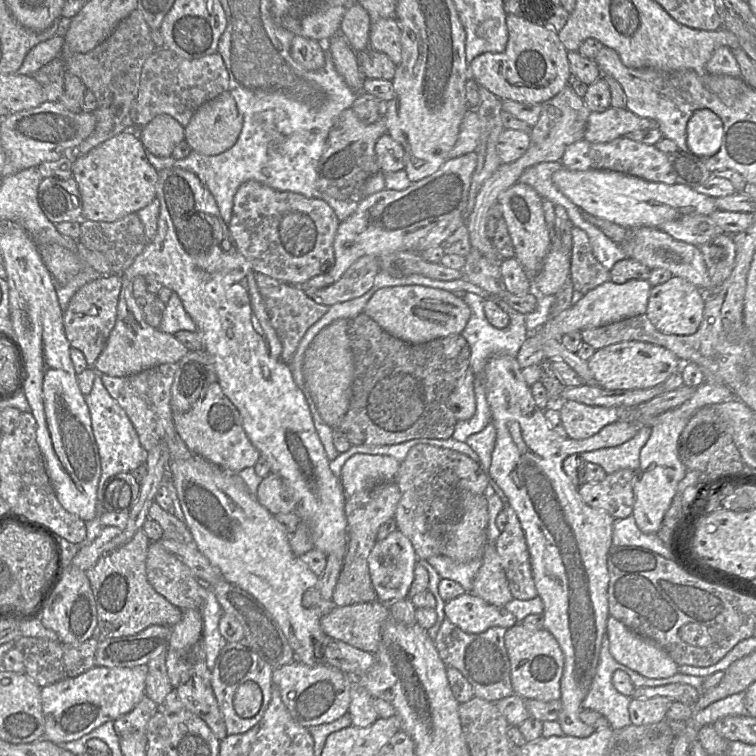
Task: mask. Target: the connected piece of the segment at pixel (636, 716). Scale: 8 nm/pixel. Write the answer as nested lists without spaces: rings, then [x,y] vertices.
[[[668,697],[632,699],[629,704],[631,724],[640,726],[665,720],[668,708],[674,701]]]

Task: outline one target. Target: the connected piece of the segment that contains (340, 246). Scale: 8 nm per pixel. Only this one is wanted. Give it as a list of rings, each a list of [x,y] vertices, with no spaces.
[[[474,152],[450,158],[434,174],[412,183],[402,191],[384,189],[363,197],[355,212],[339,224],[333,243],[334,266],[327,273],[315,276],[302,284],[302,290],[321,289],[337,282],[362,256],[414,251],[418,242],[439,223],[464,215],[476,165]]]

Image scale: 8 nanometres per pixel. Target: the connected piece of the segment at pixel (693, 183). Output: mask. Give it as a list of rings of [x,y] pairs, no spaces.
[[[662,137],[655,147],[666,155],[677,184],[696,188],[709,179],[711,172],[692,155],[680,150],[673,140]]]

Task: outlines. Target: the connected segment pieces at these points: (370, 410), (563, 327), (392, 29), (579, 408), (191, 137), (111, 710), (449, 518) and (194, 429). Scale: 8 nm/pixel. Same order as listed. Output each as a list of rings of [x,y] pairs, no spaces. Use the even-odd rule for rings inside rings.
[[[362,312],[356,317],[349,320],[347,335],[353,357],[354,377],[352,382],[352,390],[348,410],[341,419],[341,421],[338,423],[338,425],[334,428],[335,430],[340,431],[353,446],[394,445],[419,438],[452,438],[456,423],[458,421],[454,417],[454,414],[449,407],[449,397],[457,386],[458,380],[465,374],[465,372],[469,368],[471,355],[470,346],[461,334],[452,334],[422,344],[411,344],[408,342],[404,342],[387,333],[374,320],[372,320],[369,316]]]
[[[629,280],[623,284],[608,281],[588,291],[575,304],[556,317],[549,318],[540,328],[528,335],[516,357],[520,368],[543,363],[545,358],[542,345],[546,340],[561,341],[562,336],[573,331],[601,327],[625,318],[645,314],[651,288],[647,280]]]
[[[395,17],[372,24],[369,48],[386,54],[397,66],[401,62],[401,29]]]
[[[566,400],[559,403],[558,409],[567,437],[575,440],[587,439],[619,420],[617,407],[589,406]]]
[[[229,91],[202,105],[185,127],[185,141],[192,151],[206,156],[214,156],[230,149],[237,141],[242,129],[242,116],[235,99]]]
[[[147,665],[94,666],[76,677],[41,687],[44,738],[59,745],[78,740],[105,722],[115,721],[129,713],[146,695],[147,672]]]
[[[417,444],[400,463],[395,482],[400,491],[394,515],[397,529],[411,541],[418,560],[427,560],[441,555],[445,532],[459,519],[472,498],[487,495],[490,478],[478,462],[465,454]]]
[[[209,385],[205,394],[184,413],[173,412],[174,426],[189,451],[232,474],[254,467],[260,453],[248,439],[237,408],[225,396],[220,385]]]

